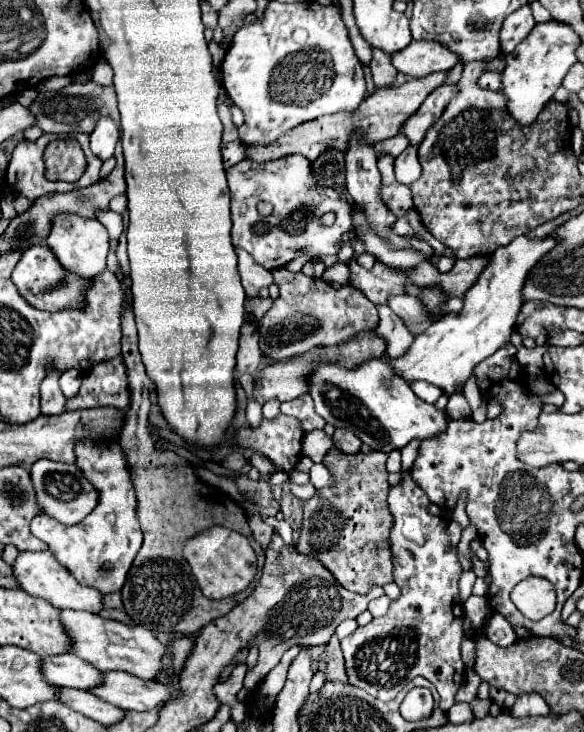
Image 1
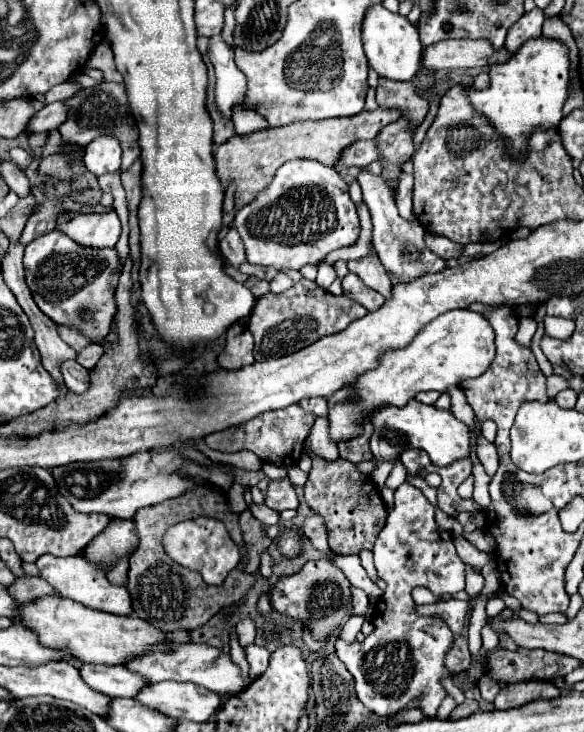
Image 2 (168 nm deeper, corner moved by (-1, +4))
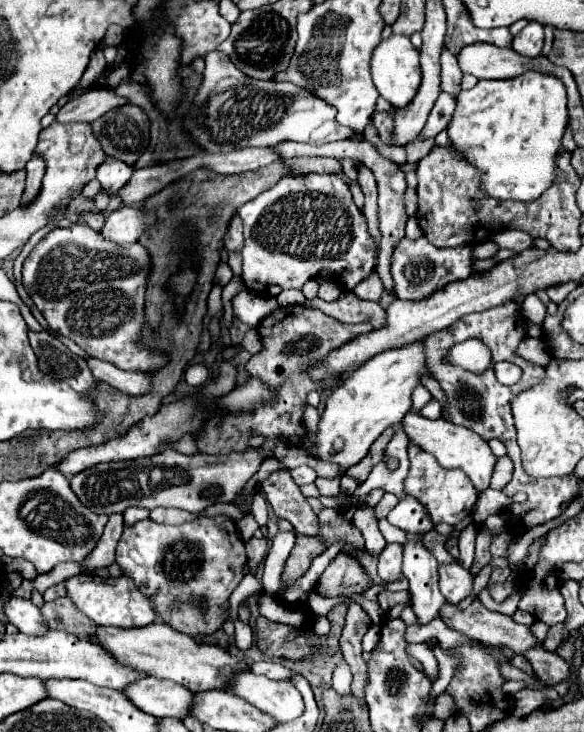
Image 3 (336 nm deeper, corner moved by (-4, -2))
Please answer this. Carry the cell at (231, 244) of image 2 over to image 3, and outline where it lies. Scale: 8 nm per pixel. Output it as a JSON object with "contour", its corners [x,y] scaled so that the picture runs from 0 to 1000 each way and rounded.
{"contour":[[[399,296],[399,302],[392,302],[392,313],[389,321],[382,324],[385,340],[389,343],[409,343],[416,337],[416,321],[413,321],[413,299]]]}

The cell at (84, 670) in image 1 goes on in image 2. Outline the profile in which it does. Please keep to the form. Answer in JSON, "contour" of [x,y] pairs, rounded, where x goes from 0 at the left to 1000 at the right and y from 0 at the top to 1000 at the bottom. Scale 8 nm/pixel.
{"contour":[[[144,906],[137,911],[137,922],[147,928],[147,933],[154,933],[154,939],[188,952],[229,952],[253,933],[247,925],[205,908]]]}

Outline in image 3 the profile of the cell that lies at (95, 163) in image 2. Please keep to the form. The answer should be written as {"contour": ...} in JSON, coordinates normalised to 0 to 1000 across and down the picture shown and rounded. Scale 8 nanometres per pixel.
{"contour":[[[190,217],[190,220],[180,220],[180,223],[166,231],[166,245],[170,245],[176,261],[183,261],[183,264],[200,264],[204,258],[211,258],[211,253],[221,250],[224,236],[228,236],[228,231],[224,231],[221,225],[214,225],[211,220]]]}

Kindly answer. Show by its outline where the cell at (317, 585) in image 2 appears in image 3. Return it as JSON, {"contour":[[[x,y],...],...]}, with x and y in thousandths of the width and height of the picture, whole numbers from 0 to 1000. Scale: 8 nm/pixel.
{"contour":[[[584,753],[546,791],[546,813],[553,813],[553,816],[604,813],[604,810],[618,813],[635,799],[639,799],[639,794],[622,780],[615,766],[604,764],[598,755]]]}

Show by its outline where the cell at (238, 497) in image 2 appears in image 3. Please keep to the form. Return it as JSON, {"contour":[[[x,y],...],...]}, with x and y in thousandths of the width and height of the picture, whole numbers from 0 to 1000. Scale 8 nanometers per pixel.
{"contour":[[[437,673],[433,682],[433,693],[430,693],[430,704],[437,706],[437,712],[443,714],[443,720],[454,720],[459,713],[459,689],[447,673]]]}

